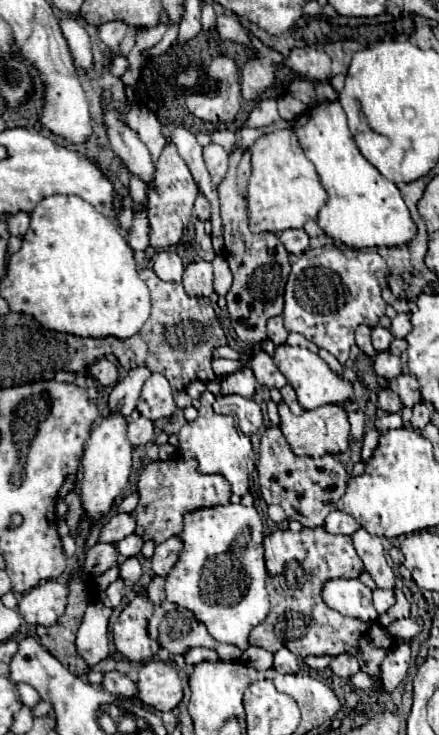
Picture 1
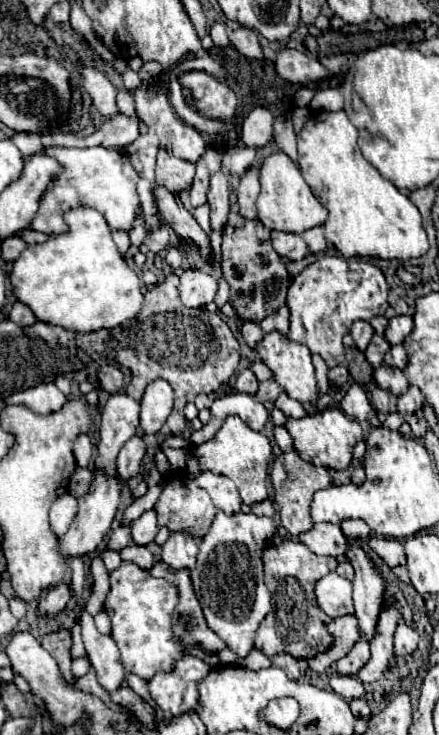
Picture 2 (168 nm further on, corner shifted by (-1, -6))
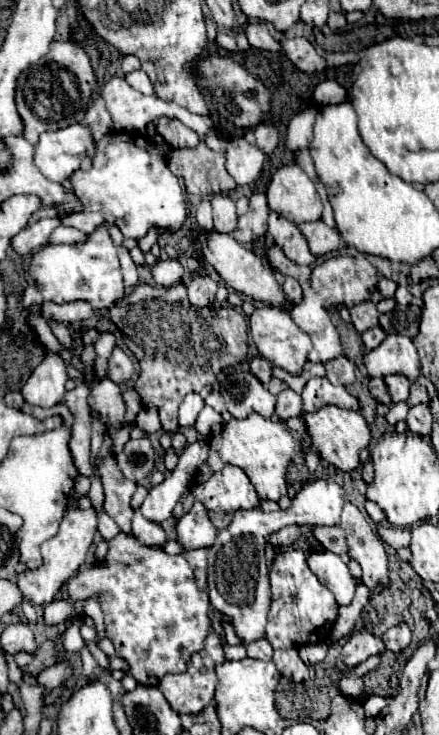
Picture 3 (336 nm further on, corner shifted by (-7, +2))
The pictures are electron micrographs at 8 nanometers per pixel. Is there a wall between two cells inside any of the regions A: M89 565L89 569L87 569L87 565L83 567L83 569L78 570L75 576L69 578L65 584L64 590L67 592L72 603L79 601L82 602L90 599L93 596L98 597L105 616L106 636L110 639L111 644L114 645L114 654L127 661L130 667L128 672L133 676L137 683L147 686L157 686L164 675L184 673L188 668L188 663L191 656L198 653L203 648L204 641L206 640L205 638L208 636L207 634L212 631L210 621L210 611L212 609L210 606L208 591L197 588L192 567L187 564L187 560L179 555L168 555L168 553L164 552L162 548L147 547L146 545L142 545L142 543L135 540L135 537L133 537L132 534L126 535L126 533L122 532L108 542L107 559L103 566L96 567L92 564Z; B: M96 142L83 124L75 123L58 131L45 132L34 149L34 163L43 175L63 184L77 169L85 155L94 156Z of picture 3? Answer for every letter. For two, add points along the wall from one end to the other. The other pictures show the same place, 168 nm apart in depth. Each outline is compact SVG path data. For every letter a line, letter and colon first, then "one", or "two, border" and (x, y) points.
A: one
B: one

